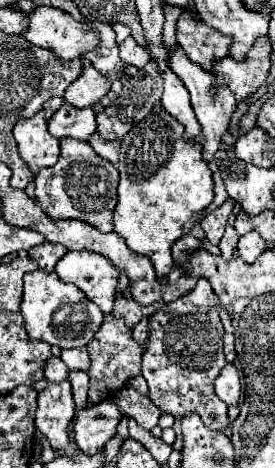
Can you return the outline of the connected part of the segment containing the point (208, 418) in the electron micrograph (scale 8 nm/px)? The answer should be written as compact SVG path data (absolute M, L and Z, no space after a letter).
M198 280L198 284L182 298L162 306L150 318L150 338L146 352L142 356L142 376L148 382L150 400L162 410L176 418L176 442L174 450L182 450L180 420L186 412L200 414L202 422L212 430L224 430L230 426L226 404L214 392L214 380L226 366L222 352L224 328L218 316L218 300L212 292L208 280Z

